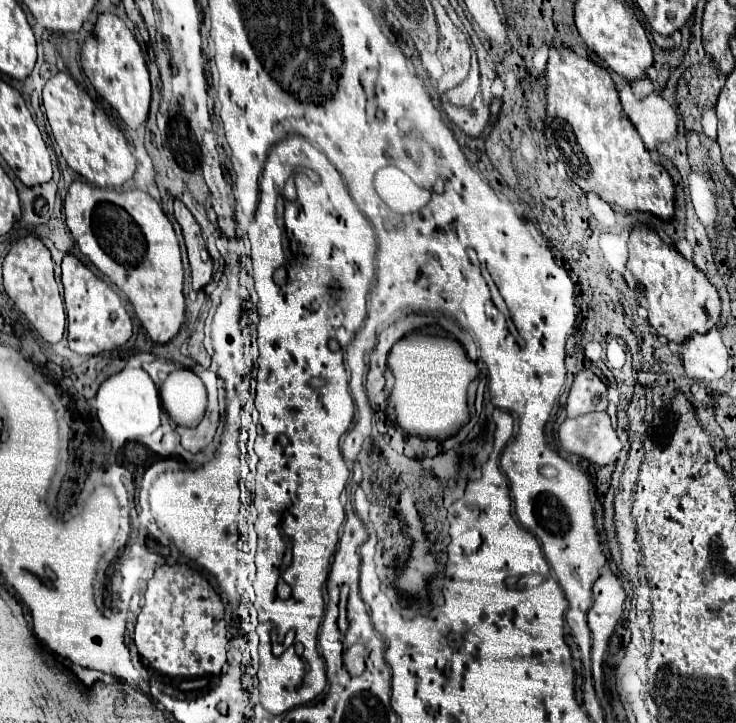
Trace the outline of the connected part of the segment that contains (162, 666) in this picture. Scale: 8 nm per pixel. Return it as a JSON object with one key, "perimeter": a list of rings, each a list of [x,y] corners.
{"perimeter":[[[184,563],[162,565],[148,581],[146,601],[136,619],[134,641],[148,665],[170,677],[218,675],[226,663],[224,607],[212,585]]]}

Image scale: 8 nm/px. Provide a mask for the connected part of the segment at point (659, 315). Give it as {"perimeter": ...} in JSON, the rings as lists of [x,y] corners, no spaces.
{"perimeter":[[[632,227],[628,239],[628,263],[624,279],[634,289],[638,303],[648,309],[648,321],[668,341],[682,343],[692,333],[706,333],[720,317],[720,297],[708,277],[678,249],[660,239],[654,229]]]}

